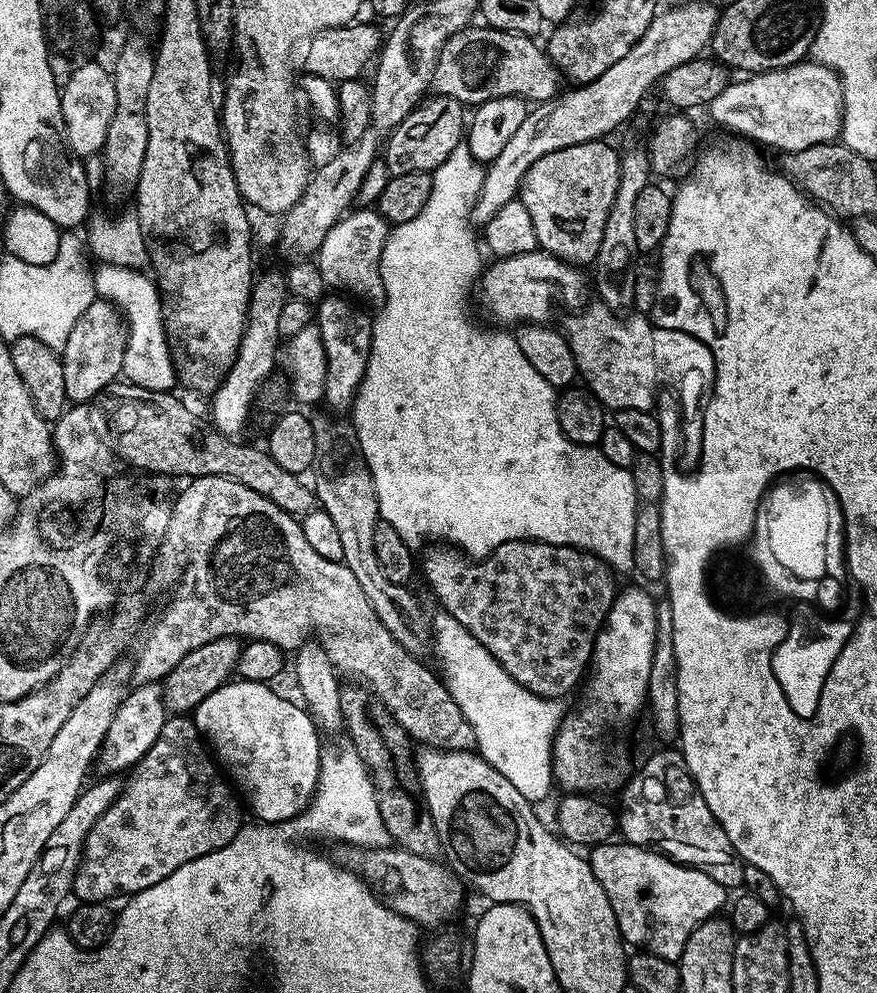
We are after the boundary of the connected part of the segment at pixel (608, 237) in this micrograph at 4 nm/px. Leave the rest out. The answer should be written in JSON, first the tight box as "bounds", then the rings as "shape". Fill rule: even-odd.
{"bounds":[594,149,651,314],"shape":[[[643,149],[630,150],[620,156],[618,191],[614,196],[613,205],[610,206],[605,229],[602,232],[601,245],[598,246],[598,254],[594,261],[594,269],[596,268],[594,282],[600,294],[599,299],[617,314],[629,311],[631,309],[629,307],[636,298],[636,278],[632,274],[624,273],[631,268],[639,251],[634,229],[635,199],[638,198],[639,191],[645,189],[651,178],[651,164]]]}

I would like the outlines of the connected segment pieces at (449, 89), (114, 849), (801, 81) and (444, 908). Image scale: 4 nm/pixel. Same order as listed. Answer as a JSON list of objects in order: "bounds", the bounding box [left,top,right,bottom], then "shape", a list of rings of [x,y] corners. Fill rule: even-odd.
[{"bounds":[431,26,562,106],"shape":[[[469,26],[460,32],[455,32],[448,39],[443,50],[440,51],[440,60],[432,75],[431,91],[437,96],[453,96],[465,106],[475,106],[503,96],[518,96],[528,102],[543,102],[552,99],[561,91],[562,77],[557,72],[547,51],[540,48],[531,36],[519,36],[513,32],[503,32],[497,28],[487,26]]]},{"bounds":[71,714,241,904],"shape":[[[172,714],[167,717],[157,741],[135,764],[130,775],[128,784],[126,780],[121,787],[120,797],[105,810],[98,822],[94,822],[90,834],[86,834],[84,852],[80,855],[80,865],[72,883],[71,895],[77,896],[77,901],[98,904],[111,901],[111,896],[123,897],[146,890],[154,886],[154,882],[162,882],[162,878],[174,874],[178,866],[186,866],[186,862],[226,846],[241,830],[237,793],[222,775],[200,731],[187,715]]]},{"bounds":[710,62,844,154],"shape":[[[801,62],[791,64],[788,68],[771,68],[768,72],[757,72],[740,81],[729,82],[726,90],[718,94],[710,105],[712,116],[724,128],[733,128],[741,132],[741,137],[765,144],[768,148],[777,148],[780,154],[806,150],[806,146],[833,143],[840,135],[840,127],[844,125],[844,95],[840,78],[836,71],[827,68],[825,64]]]},{"bounds":[338,844,466,925],"shape":[[[340,844],[338,860],[343,867],[353,871],[369,888],[375,890],[380,899],[395,910],[399,916],[407,916],[417,925],[436,924],[439,920],[452,920],[460,912],[464,904],[466,885],[447,863],[430,856],[419,856],[399,846],[385,846],[383,848],[358,848],[350,844]]]}]

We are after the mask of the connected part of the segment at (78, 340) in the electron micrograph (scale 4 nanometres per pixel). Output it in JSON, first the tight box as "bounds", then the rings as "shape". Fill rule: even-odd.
{"bounds":[60,299,128,406],"shape":[[[96,299],[74,322],[70,338],[60,352],[62,378],[66,378],[66,394],[76,406],[87,405],[96,395],[103,393],[124,371],[124,347],[128,341],[124,317],[120,309],[108,300]]]}

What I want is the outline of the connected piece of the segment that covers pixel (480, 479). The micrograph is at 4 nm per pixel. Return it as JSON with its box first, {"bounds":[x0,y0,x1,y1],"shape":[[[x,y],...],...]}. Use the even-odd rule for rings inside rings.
{"bounds":[350,142,668,580],"shape":[[[462,142],[450,154],[450,158],[446,158],[446,162],[442,162],[442,166],[438,166],[432,175],[432,189],[430,190],[429,201],[426,206],[422,208],[422,212],[416,218],[411,218],[408,222],[402,222],[395,225],[389,231],[388,237],[385,239],[385,246],[381,254],[381,276],[382,282],[385,283],[385,304],[383,308],[375,313],[372,321],[372,345],[370,346],[370,354],[368,355],[368,365],[366,366],[366,374],[360,383],[360,389],[356,391],[356,401],[353,402],[350,409],[350,420],[356,429],[356,437],[360,443],[362,454],[368,463],[368,469],[372,475],[374,482],[374,490],[378,498],[378,510],[380,511],[380,519],[390,522],[390,526],[394,526],[394,530],[398,530],[398,534],[402,534],[402,538],[407,544],[415,545],[416,540],[420,540],[423,536],[429,536],[430,539],[436,540],[432,542],[443,542],[445,545],[451,546],[464,553],[469,558],[483,558],[489,556],[495,548],[502,546],[511,540],[531,540],[534,534],[546,534],[549,541],[558,544],[571,544],[573,548],[582,548],[585,552],[592,552],[600,560],[604,560],[613,573],[621,574],[620,572],[628,572],[632,567],[636,567],[642,575],[648,580],[665,579],[668,571],[668,559],[666,558],[666,550],[662,542],[662,528],[664,527],[664,517],[662,515],[662,508],[660,504],[646,504],[641,503],[640,509],[636,512],[636,504],[638,505],[638,480],[629,469],[622,466],[614,466],[614,462],[610,462],[610,458],[606,458],[606,454],[602,454],[599,447],[589,446],[586,444],[576,444],[573,440],[568,440],[566,434],[562,430],[562,426],[558,422],[558,410],[556,409],[558,403],[558,392],[550,386],[550,382],[546,382],[546,378],[542,378],[542,374],[538,374],[538,370],[534,370],[534,366],[530,366],[530,361],[526,359],[526,354],[522,354],[522,350],[518,350],[518,342],[515,335],[511,331],[501,330],[499,327],[491,326],[492,328],[476,328],[476,324],[472,320],[468,320],[468,295],[473,295],[474,289],[477,287],[478,281],[482,275],[482,263],[480,264],[480,248],[478,243],[478,236],[474,231],[472,223],[472,206],[480,197],[480,191],[484,185],[484,178],[486,175],[486,168],[481,161],[472,157],[472,151],[468,149],[467,143]]]}

